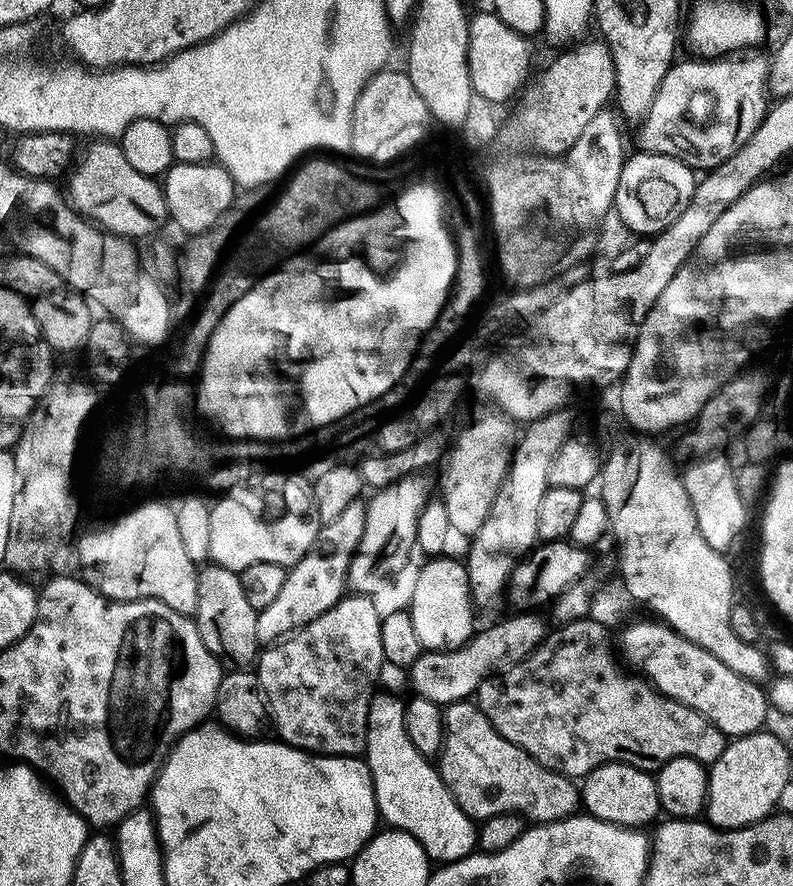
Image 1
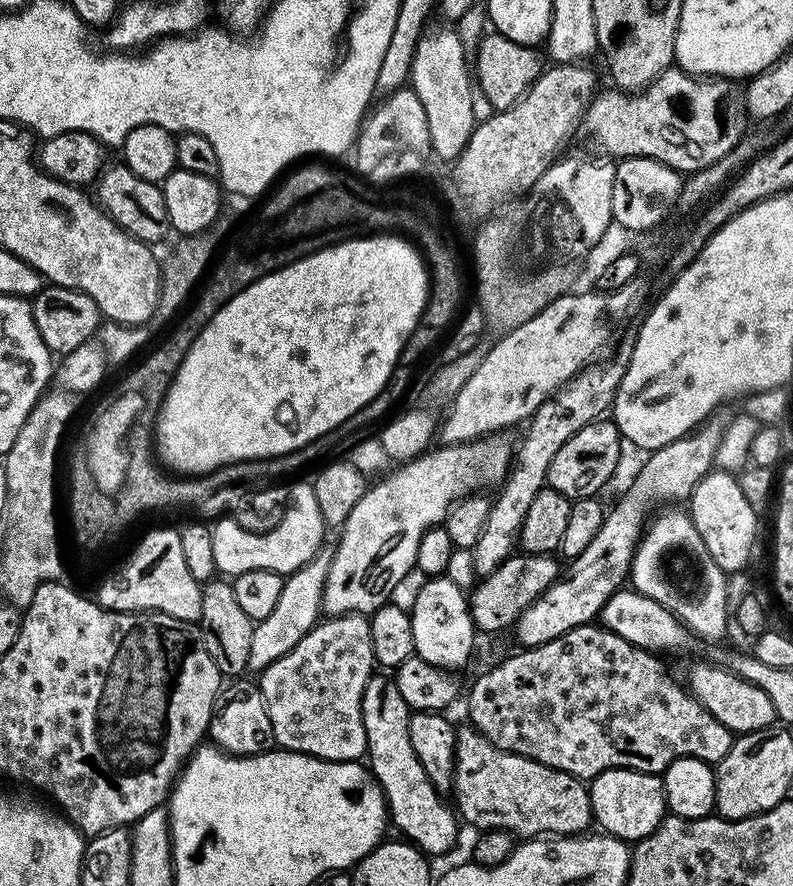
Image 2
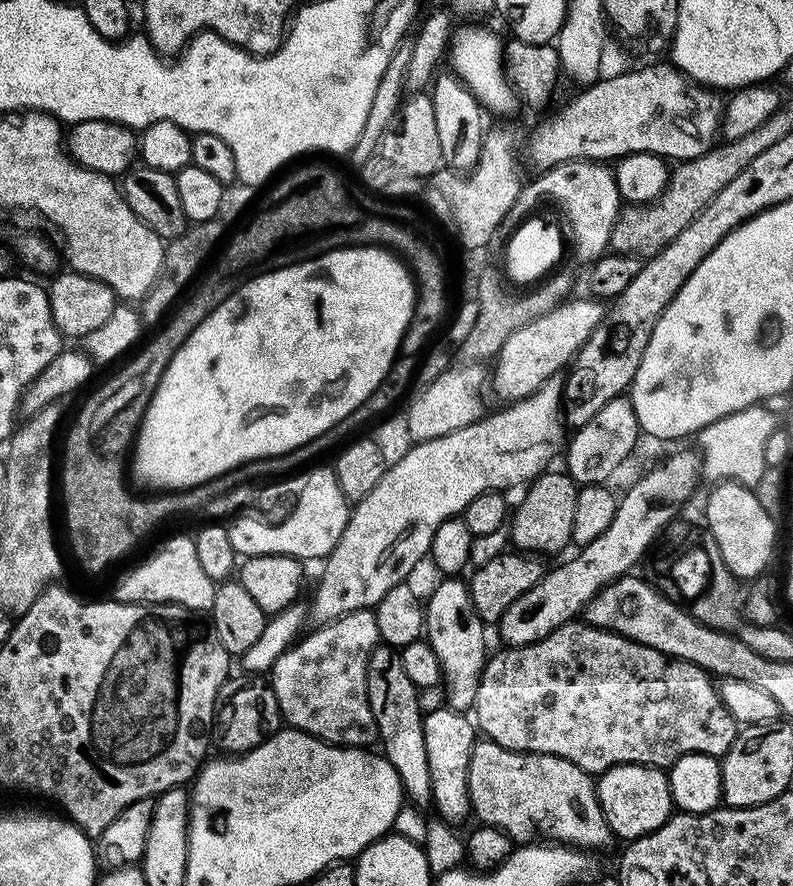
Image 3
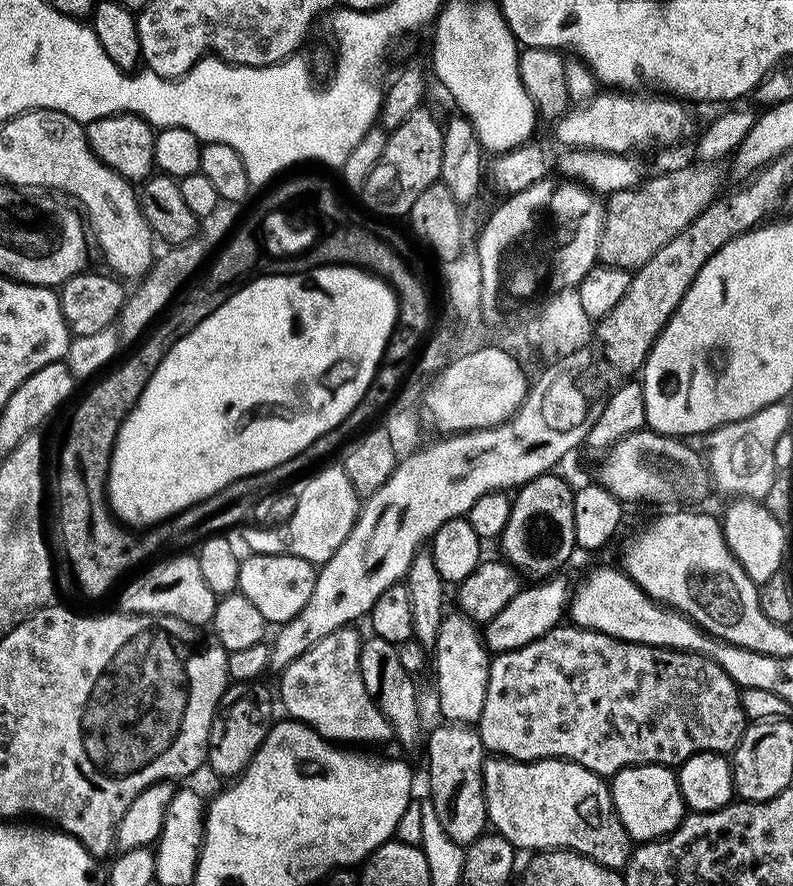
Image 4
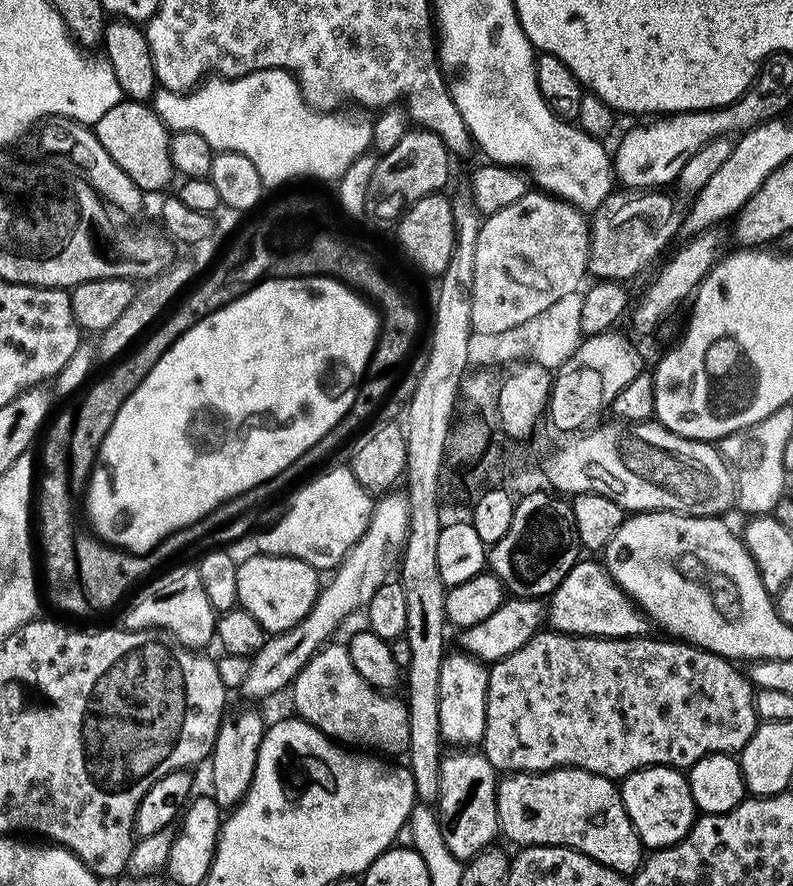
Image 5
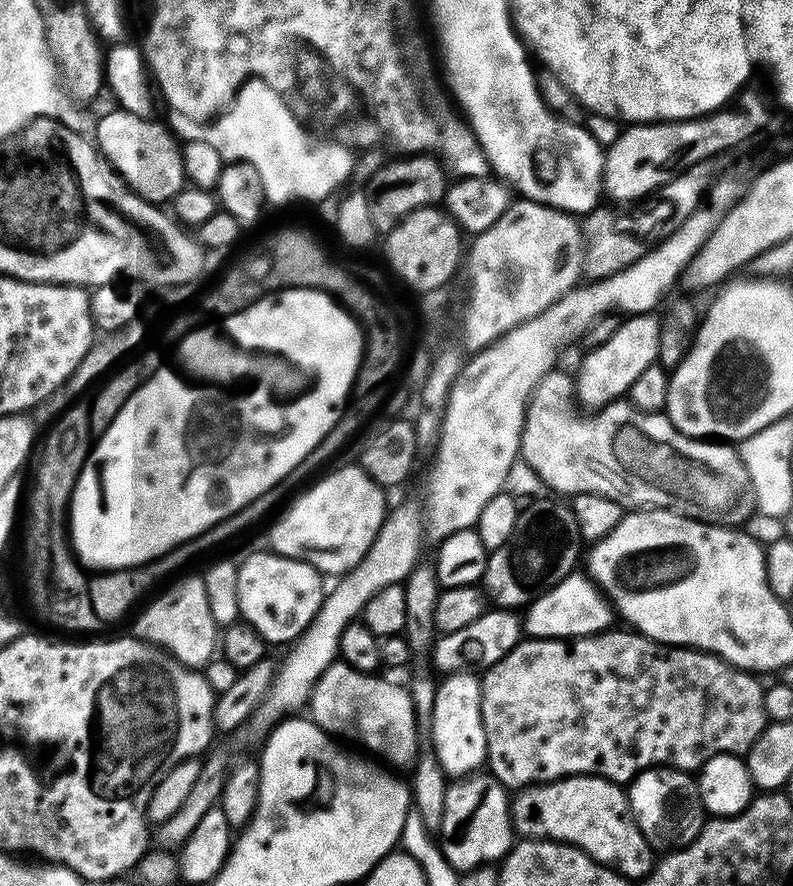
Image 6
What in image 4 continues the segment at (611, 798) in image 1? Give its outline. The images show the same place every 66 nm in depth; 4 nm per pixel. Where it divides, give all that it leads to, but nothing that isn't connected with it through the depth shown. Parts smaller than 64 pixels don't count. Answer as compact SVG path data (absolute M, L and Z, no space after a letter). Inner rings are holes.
M636 764L632 768L623 768L610 777L610 791L614 810L633 842L660 840L669 836L684 821L684 799L676 782L676 772L671 767Z

